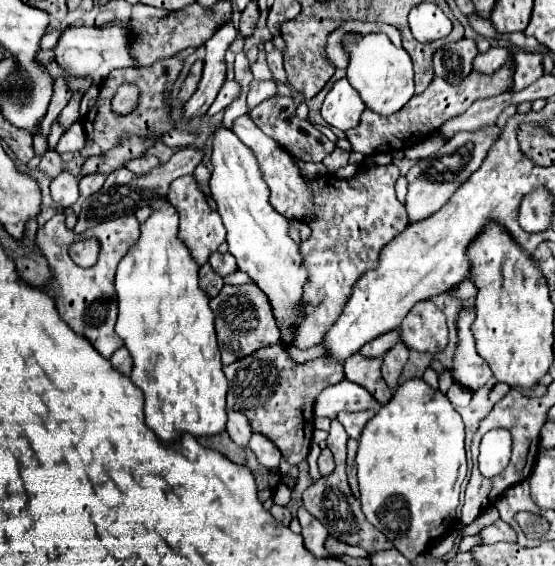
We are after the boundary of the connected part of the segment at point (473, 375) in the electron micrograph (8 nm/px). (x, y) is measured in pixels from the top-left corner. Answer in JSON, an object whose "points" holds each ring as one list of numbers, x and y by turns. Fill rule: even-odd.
{"points":[[464,307,456,319,456,331,458,331,458,343,452,357,452,375,456,383,476,391,482,385,486,385,492,377,490,367,480,359,474,347,474,337,470,331,470,325,474,321,474,307]]}

